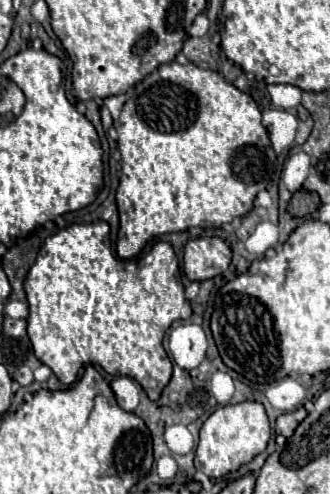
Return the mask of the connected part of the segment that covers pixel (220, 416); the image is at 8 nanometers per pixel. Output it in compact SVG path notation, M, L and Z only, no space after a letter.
M240 402L218 408L200 428L200 442L196 448L196 468L210 478L222 478L248 464L254 456L266 450L270 440L270 422L260 402Z

